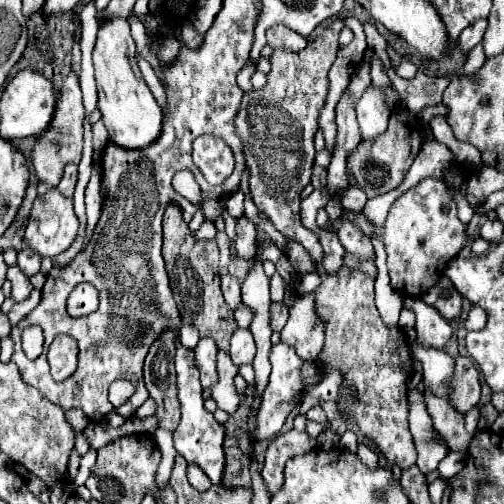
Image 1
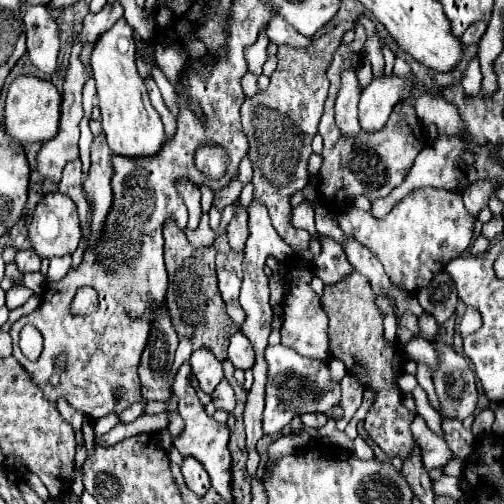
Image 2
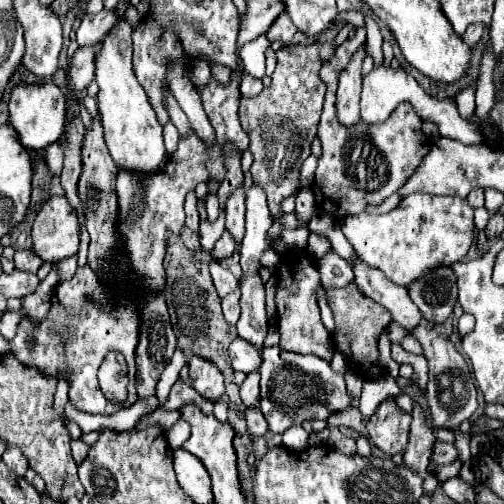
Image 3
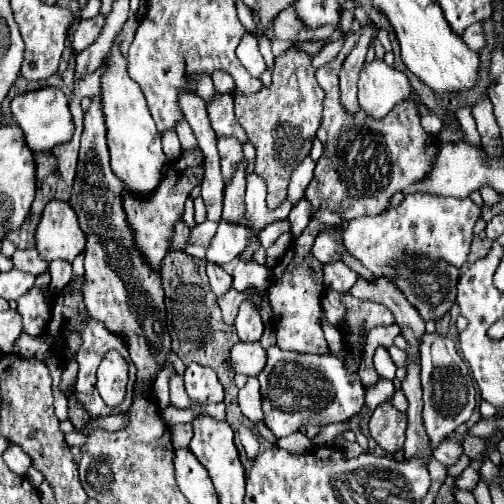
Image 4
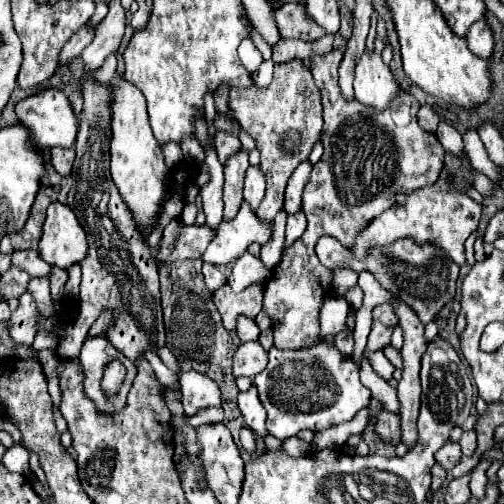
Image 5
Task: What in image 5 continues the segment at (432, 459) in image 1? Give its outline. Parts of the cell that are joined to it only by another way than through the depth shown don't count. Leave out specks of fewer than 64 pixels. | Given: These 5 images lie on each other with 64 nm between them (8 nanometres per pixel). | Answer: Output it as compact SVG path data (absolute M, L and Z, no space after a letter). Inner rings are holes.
M446 442L438 452L436 452L436 462L444 468L444 470L452 470L458 460L460 460L462 452L460 452L460 444L458 442Z

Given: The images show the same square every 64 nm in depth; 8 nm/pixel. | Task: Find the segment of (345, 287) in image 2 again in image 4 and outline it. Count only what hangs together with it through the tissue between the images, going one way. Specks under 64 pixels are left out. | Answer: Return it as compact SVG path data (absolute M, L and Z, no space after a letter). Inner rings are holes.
M342 292L340 300L346 308L346 314L340 322L344 346L352 350L364 350L366 346L366 334L376 328L376 326L386 326L394 322L394 316L390 314L388 308L382 304L370 302L370 300L356 300L350 292ZM366 330L366 334L362 334ZM384 402L374 410L368 426L370 426L370 436L384 452L396 454L398 450L402 450L408 416L396 410L390 402Z

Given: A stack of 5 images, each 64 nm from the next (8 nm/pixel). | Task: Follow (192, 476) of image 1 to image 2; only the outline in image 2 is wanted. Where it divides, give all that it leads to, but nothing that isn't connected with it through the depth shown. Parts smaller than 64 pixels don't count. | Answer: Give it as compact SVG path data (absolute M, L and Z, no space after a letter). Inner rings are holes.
M186 458L184 464L182 464L182 476L184 476L188 488L190 488L192 492L196 492L198 496L204 496L204 492L208 492L208 488L210 488L210 478L208 478L208 474L204 472L204 466L202 466L198 460Z

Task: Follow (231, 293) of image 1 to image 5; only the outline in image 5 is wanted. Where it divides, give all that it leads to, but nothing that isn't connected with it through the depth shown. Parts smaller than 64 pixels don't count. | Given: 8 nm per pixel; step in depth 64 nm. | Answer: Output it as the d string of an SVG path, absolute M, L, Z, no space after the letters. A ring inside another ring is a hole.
M208 262L202 266L202 274L204 274L206 288L208 288L210 292L216 292L218 288L222 288L222 286L228 282L226 274L224 274L224 272L220 272L214 264L208 264Z

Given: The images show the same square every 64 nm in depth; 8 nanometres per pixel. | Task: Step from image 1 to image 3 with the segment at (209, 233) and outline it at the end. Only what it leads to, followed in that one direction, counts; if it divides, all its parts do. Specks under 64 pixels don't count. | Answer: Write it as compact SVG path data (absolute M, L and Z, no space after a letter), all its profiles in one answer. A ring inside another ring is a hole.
M184 228L182 230L182 240L190 250L200 250L200 234L198 232L192 232L192 230Z

